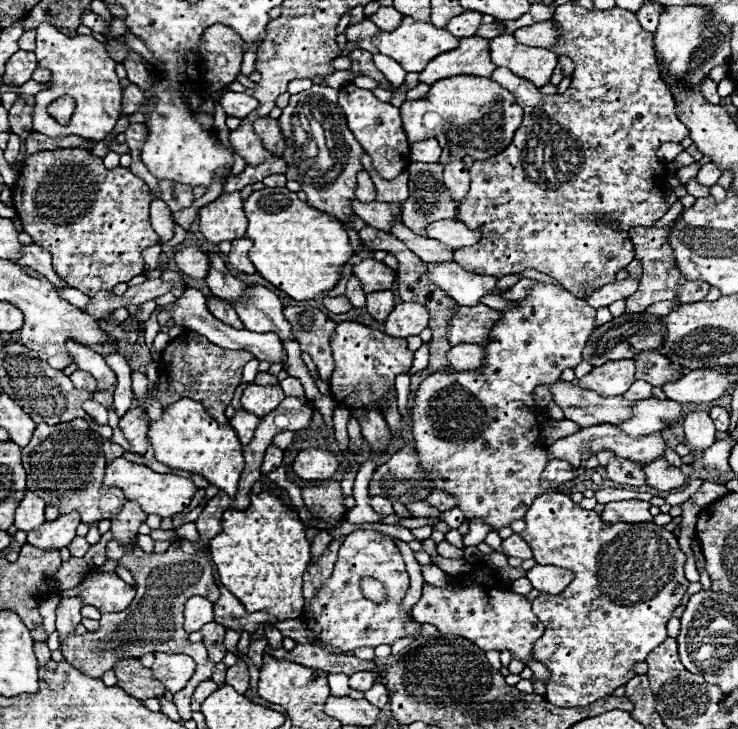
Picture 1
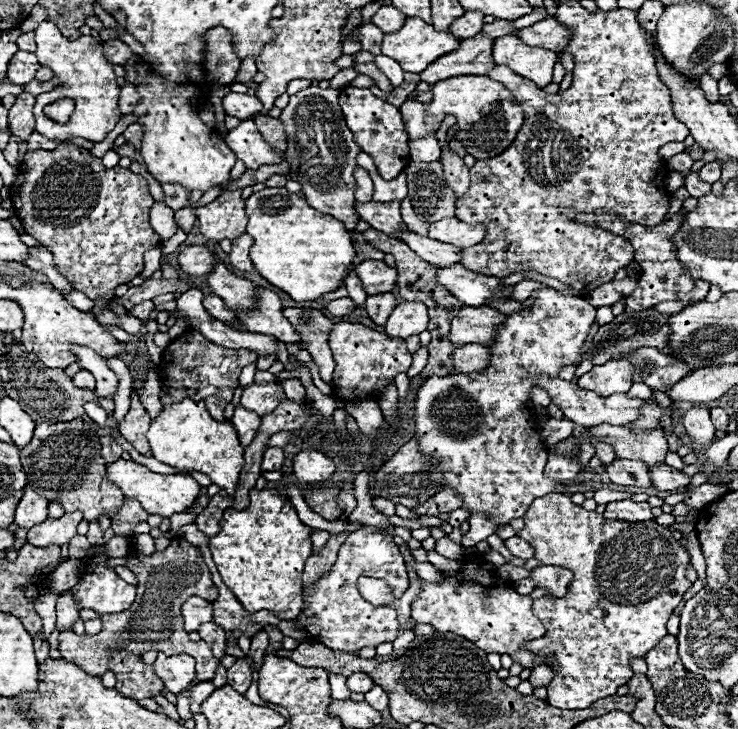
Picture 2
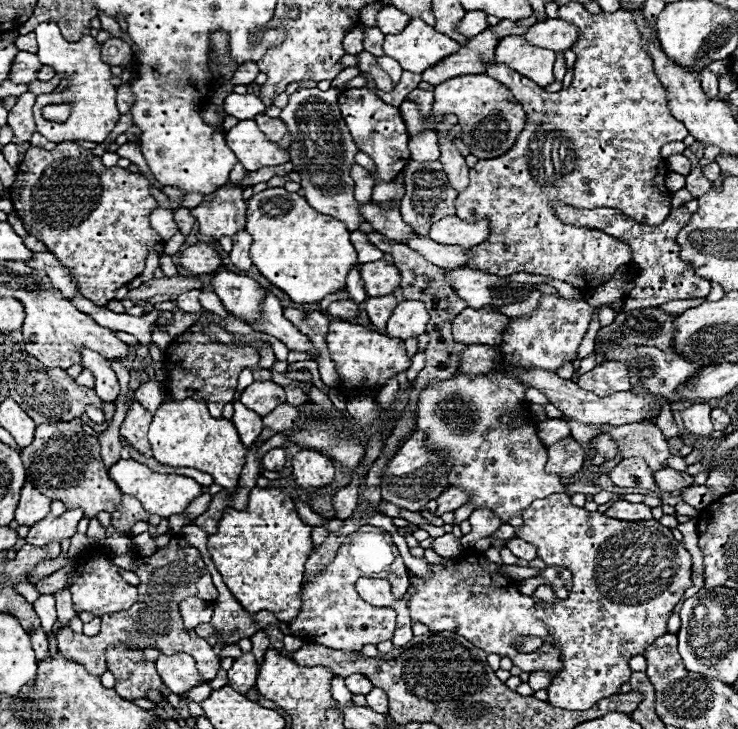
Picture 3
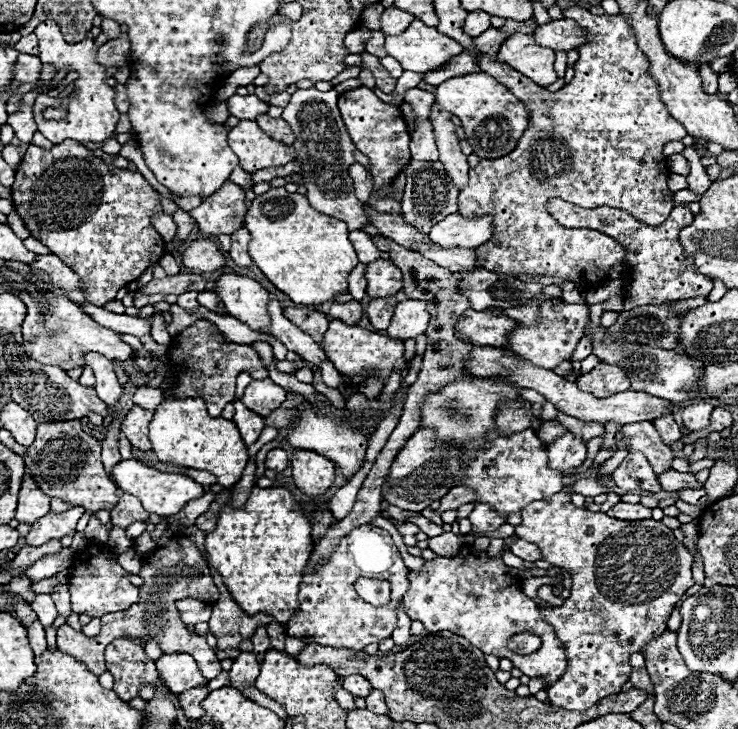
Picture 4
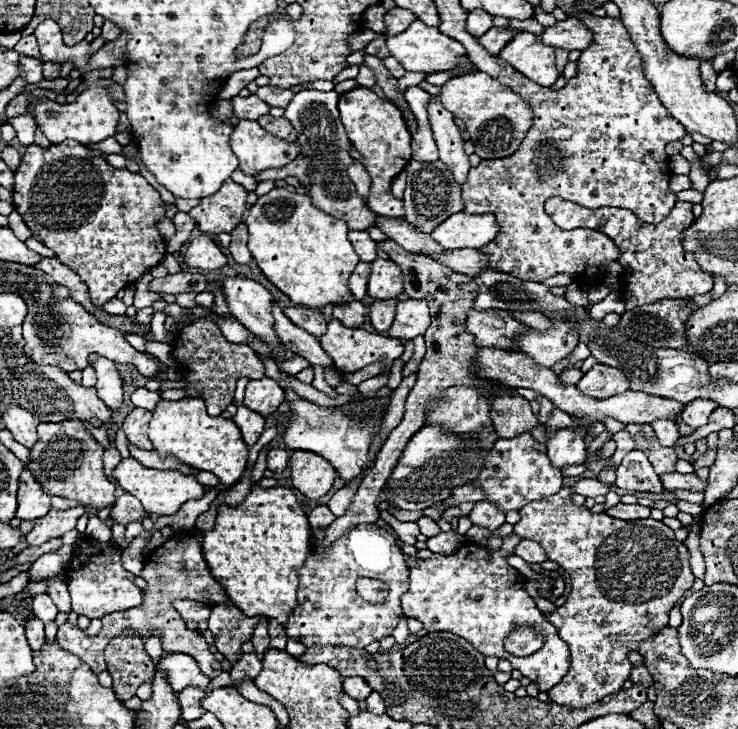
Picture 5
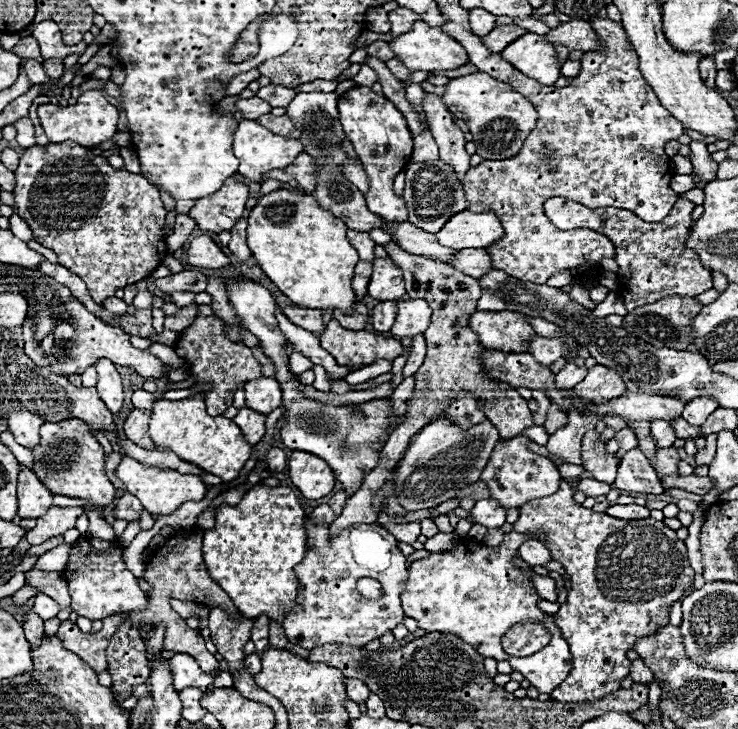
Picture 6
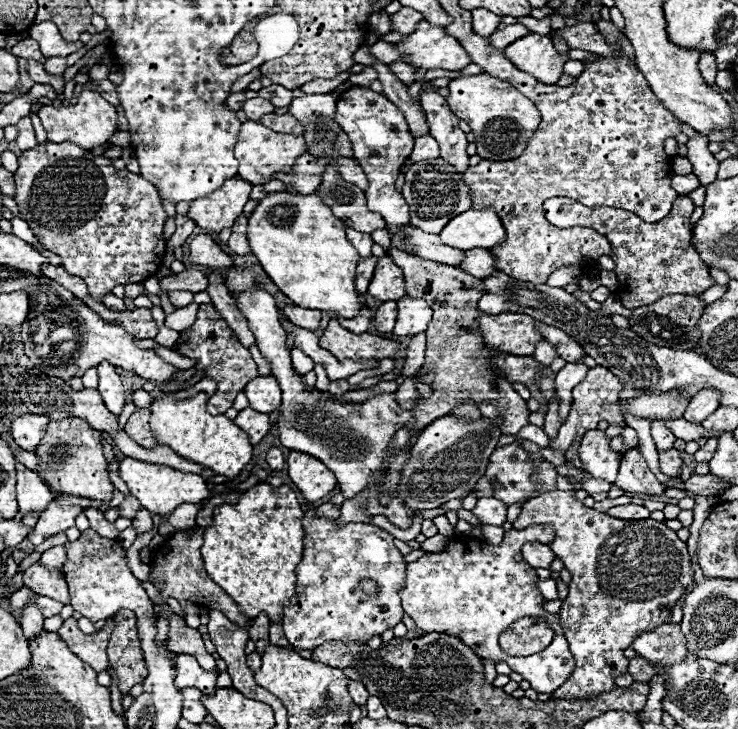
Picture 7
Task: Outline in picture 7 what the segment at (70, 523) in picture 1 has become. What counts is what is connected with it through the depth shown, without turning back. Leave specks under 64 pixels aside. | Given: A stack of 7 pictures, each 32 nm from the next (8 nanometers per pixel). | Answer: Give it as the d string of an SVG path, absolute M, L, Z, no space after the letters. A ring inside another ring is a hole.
M52 502L46 512L38 518L38 524L34 526L34 530L28 534L28 540L38 546L42 544L46 538L66 532L68 528L74 526L74 520L78 514L82 514L84 508L80 506L60 506L56 502Z

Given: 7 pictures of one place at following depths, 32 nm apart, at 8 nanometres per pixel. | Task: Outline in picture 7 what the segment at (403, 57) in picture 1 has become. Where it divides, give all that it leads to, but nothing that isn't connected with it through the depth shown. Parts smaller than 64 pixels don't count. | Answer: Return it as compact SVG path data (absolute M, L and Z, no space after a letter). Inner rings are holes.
M422 20L412 34L394 44L402 56L408 56L408 66L416 70L462 70L472 64L460 42L444 32L442 26L432 26Z

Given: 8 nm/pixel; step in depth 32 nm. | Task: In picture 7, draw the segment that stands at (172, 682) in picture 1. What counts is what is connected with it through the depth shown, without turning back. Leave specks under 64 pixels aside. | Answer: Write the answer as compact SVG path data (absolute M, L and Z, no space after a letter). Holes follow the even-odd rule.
M178 654L174 658L174 668L176 668L176 688L200 688L204 694L216 692L216 676L214 672L204 672L196 658L188 654Z

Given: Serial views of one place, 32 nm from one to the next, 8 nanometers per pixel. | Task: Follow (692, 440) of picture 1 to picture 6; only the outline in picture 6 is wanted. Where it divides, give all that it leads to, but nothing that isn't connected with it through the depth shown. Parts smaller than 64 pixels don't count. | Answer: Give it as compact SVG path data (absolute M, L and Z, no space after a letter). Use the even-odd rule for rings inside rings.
M698 396L696 400L690 400L682 412L682 418L692 424L692 426L702 426L704 420L718 408L714 398L708 396Z

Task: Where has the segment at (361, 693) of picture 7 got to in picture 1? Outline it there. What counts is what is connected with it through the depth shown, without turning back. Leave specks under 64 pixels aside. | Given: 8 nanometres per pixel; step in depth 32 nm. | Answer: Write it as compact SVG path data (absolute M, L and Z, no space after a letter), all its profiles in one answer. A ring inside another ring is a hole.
M356 672L354 676L350 676L350 688L354 690L366 692L368 688L372 688L374 682L376 682L376 672Z

